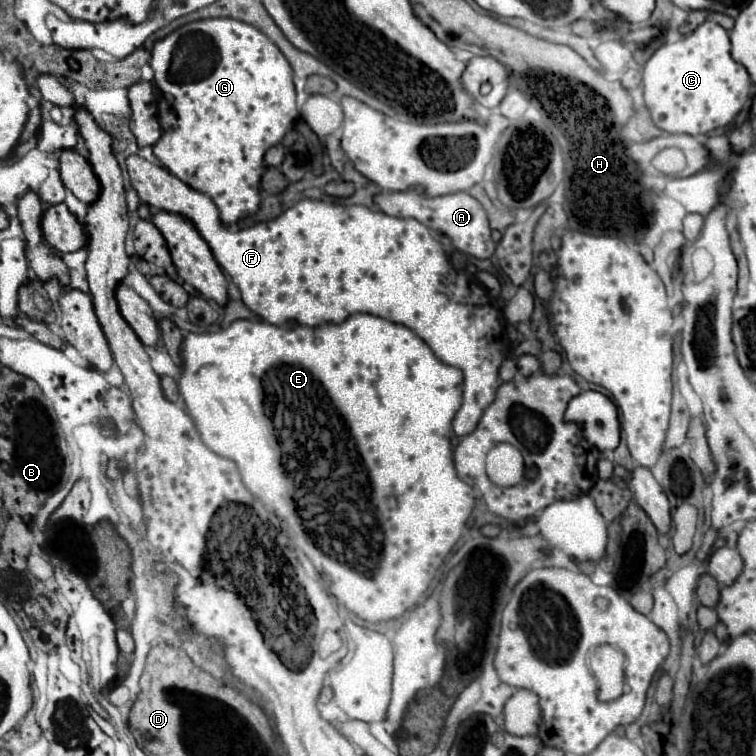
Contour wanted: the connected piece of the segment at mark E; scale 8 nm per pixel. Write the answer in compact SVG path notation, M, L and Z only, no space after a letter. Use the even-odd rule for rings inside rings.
M354 314L342 324L322 324L318 328L298 324L282 328L260 320L236 320L226 330L214 334L186 334L178 388L188 414L198 426L202 442L218 456L236 462L246 488L280 520L290 544L300 548L312 560L328 590L344 608L366 622L386 622L400 618L406 610L418 604L440 564L460 538L474 508L474 490L458 478L452 460L452 420L462 404L462 372L458 368L442 364L426 342L422 342L422 338L418 338L410 328L372 314ZM306 480L312 482L308 492Z

